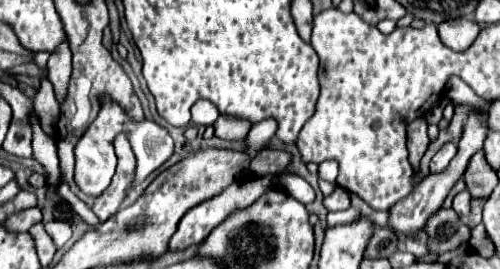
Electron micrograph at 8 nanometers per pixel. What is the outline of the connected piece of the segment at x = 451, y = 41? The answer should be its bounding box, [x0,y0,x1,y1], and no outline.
[438,18,480,50]

